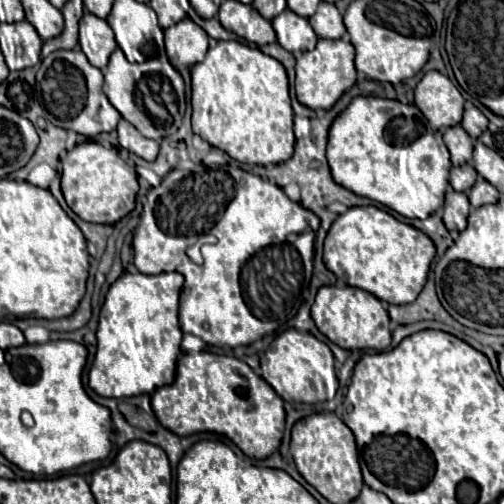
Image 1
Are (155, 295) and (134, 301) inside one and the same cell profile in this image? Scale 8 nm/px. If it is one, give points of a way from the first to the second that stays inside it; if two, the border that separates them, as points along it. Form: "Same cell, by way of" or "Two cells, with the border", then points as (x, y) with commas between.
Same cell, by way of (146, 300)

